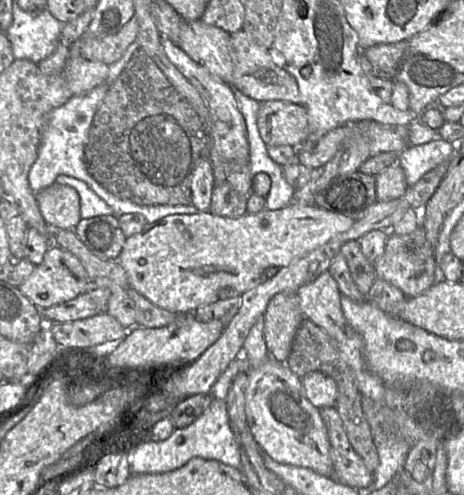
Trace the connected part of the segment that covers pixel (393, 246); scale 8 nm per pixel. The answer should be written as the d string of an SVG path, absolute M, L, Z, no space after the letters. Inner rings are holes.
M418 227L410 234L390 235L384 254L375 264L377 279L384 280L400 289L407 298L416 297L430 289L439 279L435 261L435 248L427 241L425 231Z

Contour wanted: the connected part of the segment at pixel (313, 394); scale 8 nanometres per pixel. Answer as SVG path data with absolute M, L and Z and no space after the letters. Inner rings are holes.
M310 372L302 379L307 399L318 409L334 407L337 400L336 382L321 372Z

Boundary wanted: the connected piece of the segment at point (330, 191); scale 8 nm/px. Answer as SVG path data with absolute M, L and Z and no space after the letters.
M356 171L335 177L315 195L313 205L356 221L377 201L376 177Z

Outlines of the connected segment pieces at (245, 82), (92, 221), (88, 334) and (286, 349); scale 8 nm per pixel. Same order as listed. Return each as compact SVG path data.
M242 29L230 34L230 38L234 62L231 86L235 91L240 91L259 103L280 100L302 104L297 81L288 72L274 64L268 49L256 43Z
M100 215L81 219L74 232L87 249L102 260L118 261L126 236L118 217Z
M106 312L71 322L47 323L46 326L59 346L70 349L120 341L128 330Z
M278 293L269 301L264 313L263 334L267 350L274 359L287 361L303 319L296 294Z

